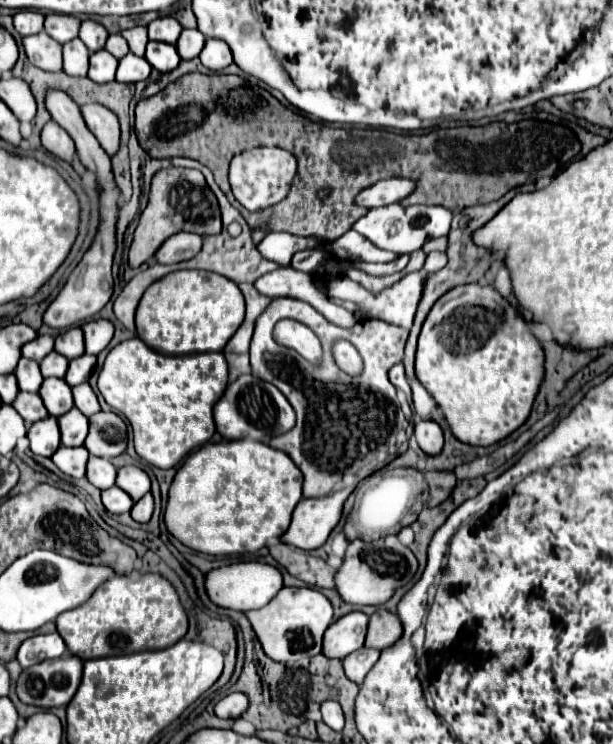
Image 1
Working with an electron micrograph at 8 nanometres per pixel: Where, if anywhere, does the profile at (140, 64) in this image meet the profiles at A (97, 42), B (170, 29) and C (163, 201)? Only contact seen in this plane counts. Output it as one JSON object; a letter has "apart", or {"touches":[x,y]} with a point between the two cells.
{"A":"apart","B":"apart","C":"apart"}

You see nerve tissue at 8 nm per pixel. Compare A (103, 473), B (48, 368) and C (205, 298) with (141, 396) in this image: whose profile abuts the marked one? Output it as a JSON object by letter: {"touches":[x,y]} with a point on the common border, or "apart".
{"A":"apart","B":"apart","C":{"touches":[174,354]}}

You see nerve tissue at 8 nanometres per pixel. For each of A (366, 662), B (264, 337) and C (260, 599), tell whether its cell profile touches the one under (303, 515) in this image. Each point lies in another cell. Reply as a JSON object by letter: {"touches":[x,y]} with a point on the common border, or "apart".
{"A":"apart","B":{"touches":[311,497]},"C":"apart"}

